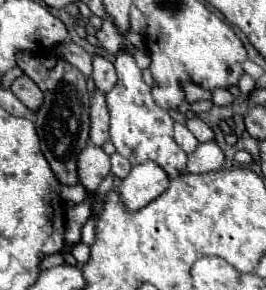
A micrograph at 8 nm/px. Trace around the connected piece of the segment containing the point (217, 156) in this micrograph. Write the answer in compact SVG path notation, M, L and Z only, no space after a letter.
M205 142L199 144L193 154L189 154L187 162L187 172L191 174L207 174L207 172L217 172L225 164L225 156L221 148L215 142Z

